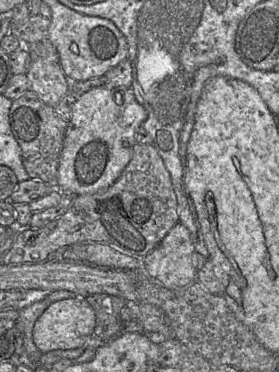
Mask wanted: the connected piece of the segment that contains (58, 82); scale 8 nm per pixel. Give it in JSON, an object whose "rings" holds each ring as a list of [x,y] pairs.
{"rings":[[[34,58],[26,76],[30,90],[51,107],[56,106],[70,92],[71,81],[65,76],[59,63]]]}

